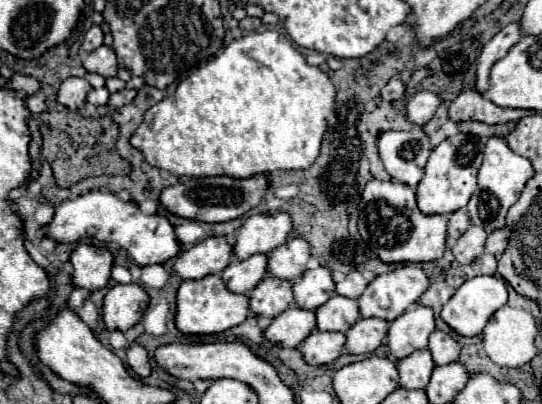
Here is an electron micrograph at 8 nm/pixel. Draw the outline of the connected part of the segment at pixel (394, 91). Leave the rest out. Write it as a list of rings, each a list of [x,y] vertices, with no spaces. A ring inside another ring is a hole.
[[[392,78],[392,80],[382,88],[382,98],[384,98],[386,102],[394,102],[394,100],[402,98],[404,90],[406,90],[406,84],[400,82],[398,78]]]

